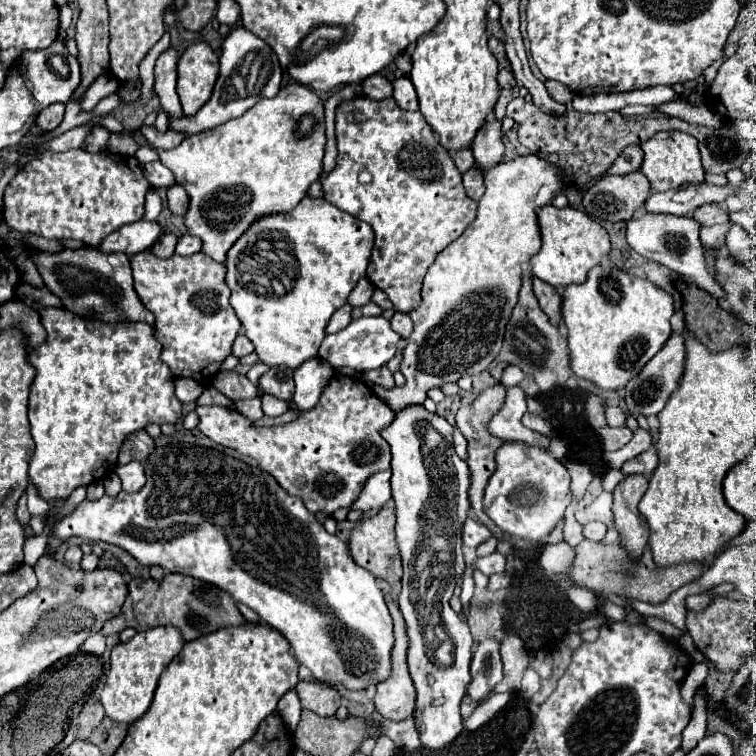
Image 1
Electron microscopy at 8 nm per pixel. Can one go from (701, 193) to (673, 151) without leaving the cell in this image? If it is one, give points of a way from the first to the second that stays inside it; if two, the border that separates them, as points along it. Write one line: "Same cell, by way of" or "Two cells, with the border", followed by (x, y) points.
Two cells, with the border (651, 193), (678, 191), (683, 187), (689, 186), (690, 184), (702, 184), (702, 182), (705, 182)

